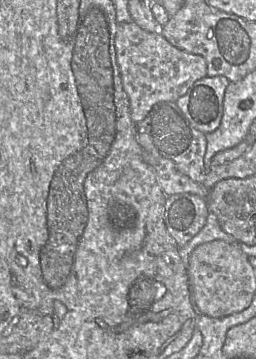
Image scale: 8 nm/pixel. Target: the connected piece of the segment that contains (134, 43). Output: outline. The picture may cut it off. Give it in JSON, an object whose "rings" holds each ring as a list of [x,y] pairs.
{"rings":[[[134,21],[118,23],[115,47],[123,88],[130,102],[131,119],[135,123],[142,121],[155,104],[176,102],[196,81],[207,76],[207,62],[203,56],[176,48],[161,32],[145,31]]]}

